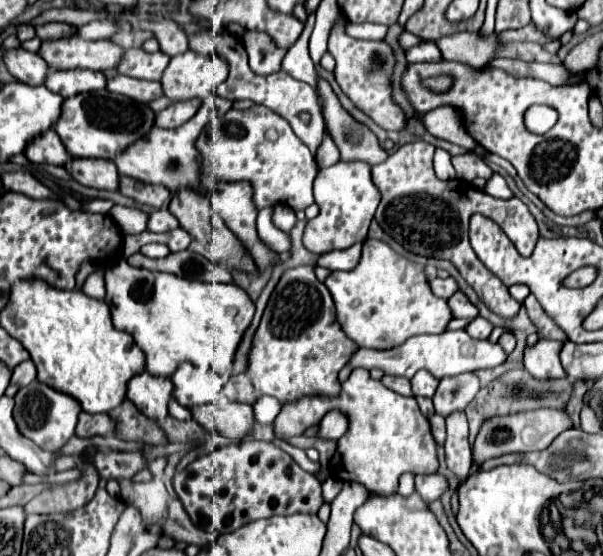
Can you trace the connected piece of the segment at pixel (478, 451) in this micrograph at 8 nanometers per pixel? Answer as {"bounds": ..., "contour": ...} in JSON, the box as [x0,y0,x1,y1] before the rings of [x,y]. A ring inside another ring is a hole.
{"bounds":[475,409,573,463],"contour":[[[533,409],[533,411],[521,411],[507,417],[495,417],[487,423],[483,423],[477,439],[475,439],[475,461],[483,463],[485,459],[499,457],[505,453],[525,453],[525,451],[541,451],[547,449],[557,435],[571,429],[573,423],[569,415],[561,409]]]}

